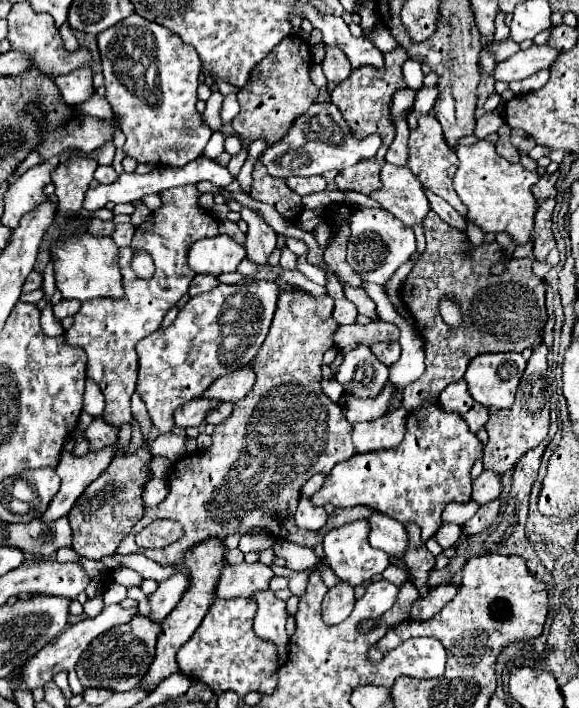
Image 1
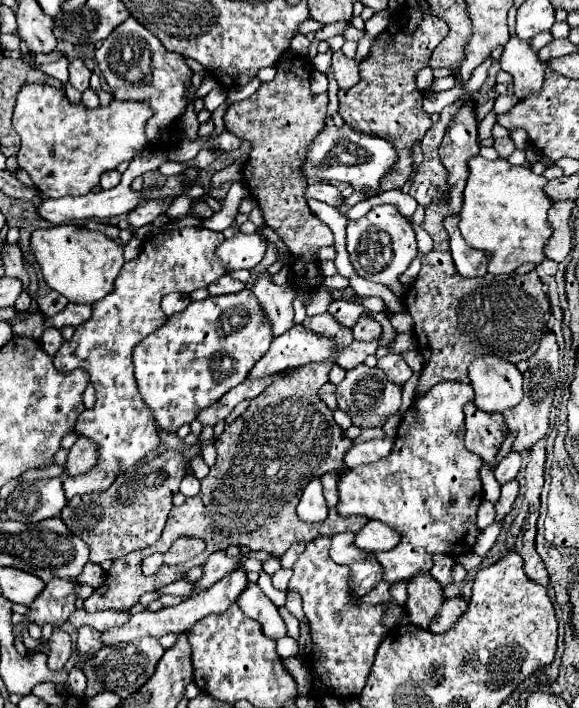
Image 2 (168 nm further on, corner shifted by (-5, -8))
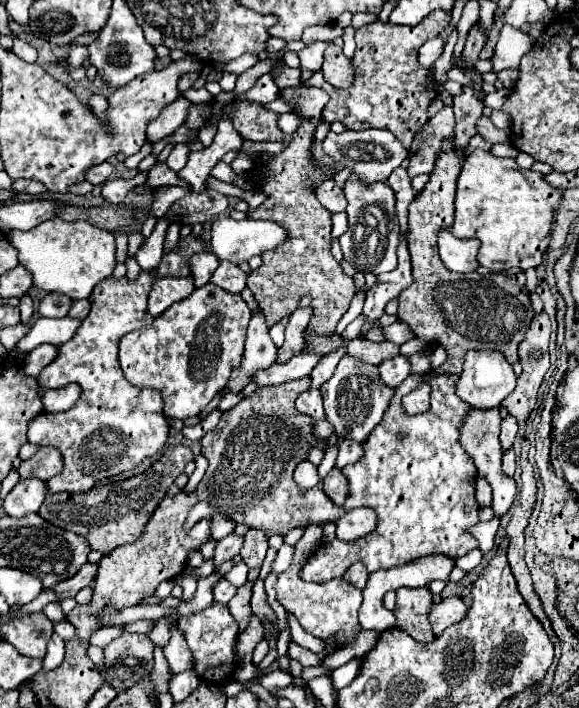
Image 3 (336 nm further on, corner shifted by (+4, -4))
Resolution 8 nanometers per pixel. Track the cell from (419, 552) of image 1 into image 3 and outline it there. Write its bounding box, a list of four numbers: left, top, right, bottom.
[395,587,435,643]

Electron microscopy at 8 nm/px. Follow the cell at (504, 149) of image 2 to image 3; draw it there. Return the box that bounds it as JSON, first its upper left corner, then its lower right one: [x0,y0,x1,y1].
[477,117,509,143]

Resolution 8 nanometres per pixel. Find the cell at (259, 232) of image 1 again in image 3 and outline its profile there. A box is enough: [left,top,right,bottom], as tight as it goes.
[200,313,277,420]

